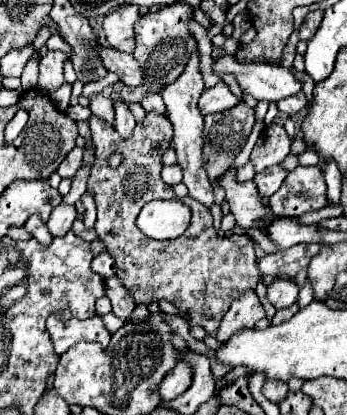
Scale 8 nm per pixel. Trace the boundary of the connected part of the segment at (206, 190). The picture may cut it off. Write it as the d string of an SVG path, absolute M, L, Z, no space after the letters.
M193 53L185 71L169 87L165 87L161 91L161 95L167 105L167 117L175 127L173 149L177 151L177 163L183 169L183 183L189 189L189 197L197 199L205 207L211 207L215 203L215 199L213 199L213 187L211 187L209 177L203 169L203 145L205 145L203 143L203 115L197 107L201 93L203 93L203 79L199 73L199 57L197 57L197 53Z

